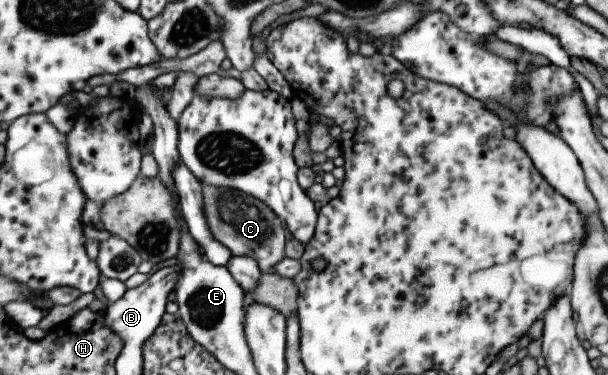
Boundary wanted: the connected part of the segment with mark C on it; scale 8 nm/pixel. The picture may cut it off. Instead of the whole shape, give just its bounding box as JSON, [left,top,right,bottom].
[201,183,285,273]

